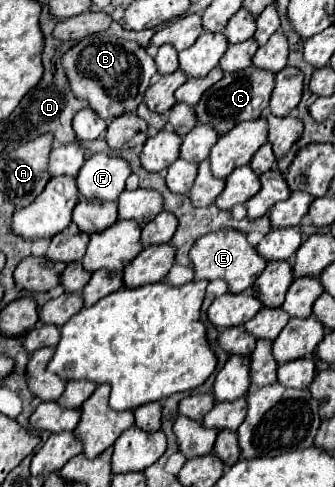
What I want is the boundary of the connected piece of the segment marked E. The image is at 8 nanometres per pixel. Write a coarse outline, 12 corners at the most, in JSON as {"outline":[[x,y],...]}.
{"outline":[[220,229],[190,251],[196,281],[248,291],[268,263],[246,233]]}

